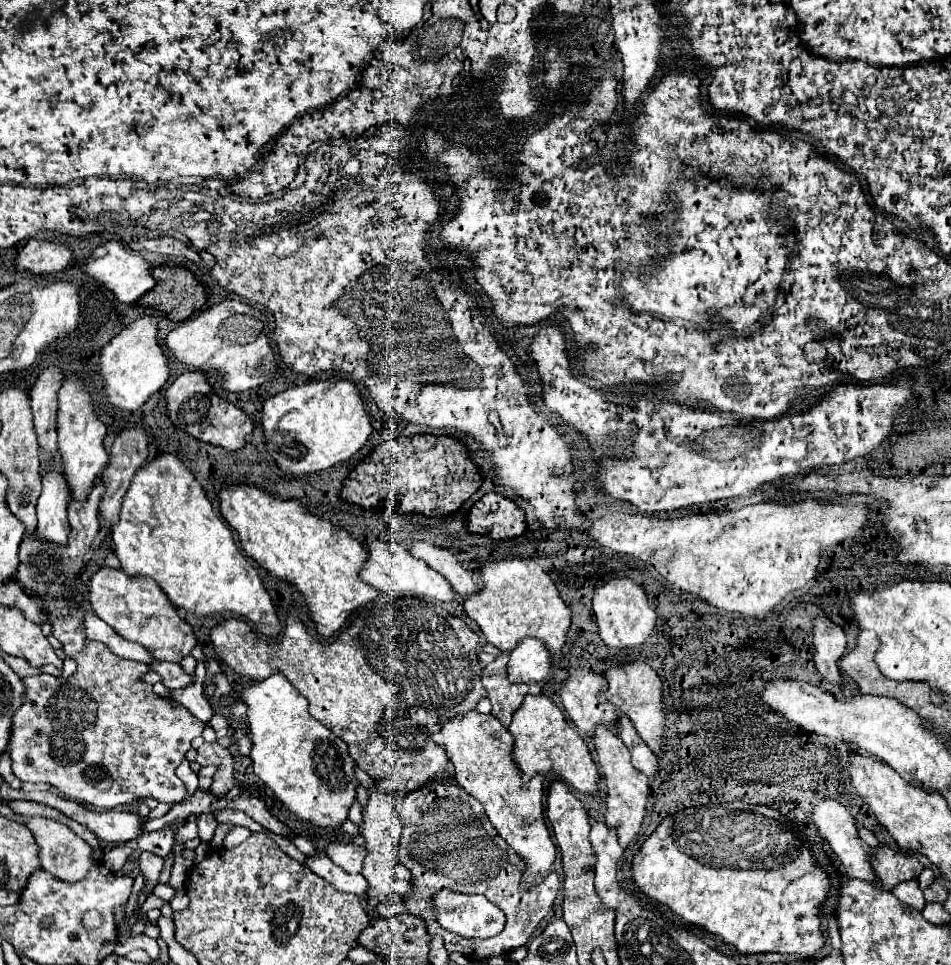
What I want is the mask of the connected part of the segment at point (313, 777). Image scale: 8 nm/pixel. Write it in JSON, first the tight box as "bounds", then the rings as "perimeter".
{"bounds":[242,673,360,831],"perimeter":[[[274,673],[260,683],[246,683],[242,689],[242,701],[248,705],[248,727],[252,739],[250,759],[254,773],[300,819],[328,831],[342,827],[342,823],[348,819],[352,803],[356,801],[356,789],[360,785],[354,775],[354,761],[348,755],[348,745],[308,713],[308,701],[288,683],[282,673]]]}

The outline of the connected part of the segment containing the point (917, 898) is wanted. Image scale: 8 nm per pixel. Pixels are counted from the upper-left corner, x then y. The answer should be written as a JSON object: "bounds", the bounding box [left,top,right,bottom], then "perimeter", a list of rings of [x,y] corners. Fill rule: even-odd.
{"bounds":[892,879,926,911],"perimeter":[[[916,879],[896,885],[892,893],[894,893],[902,903],[912,905],[914,909],[920,909],[920,911],[922,911],[922,909],[924,909],[924,905],[926,905],[924,895],[922,895],[922,891],[920,891],[920,887],[918,887],[918,881],[916,881]]]}

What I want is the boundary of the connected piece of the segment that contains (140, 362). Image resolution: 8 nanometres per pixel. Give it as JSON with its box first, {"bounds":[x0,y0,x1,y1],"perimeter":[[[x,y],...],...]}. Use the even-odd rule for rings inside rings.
{"bounds":[98,317,170,411],"perimeter":[[[140,317],[122,329],[104,349],[100,351],[98,375],[102,377],[102,391],[110,407],[120,411],[136,411],[140,409],[150,395],[154,395],[170,377],[168,359],[164,357],[164,349],[156,339],[158,327],[150,317]]]}

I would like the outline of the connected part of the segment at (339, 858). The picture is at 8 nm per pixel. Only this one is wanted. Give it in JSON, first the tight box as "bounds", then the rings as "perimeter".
{"bounds":[326,843,366,875],"perimeter":[[[330,843],[326,847],[326,853],[346,873],[356,875],[356,873],[362,871],[362,863],[364,863],[364,857],[366,857],[366,847],[358,847],[358,845],[352,845],[352,843],[342,843],[342,845],[340,843]]]}

